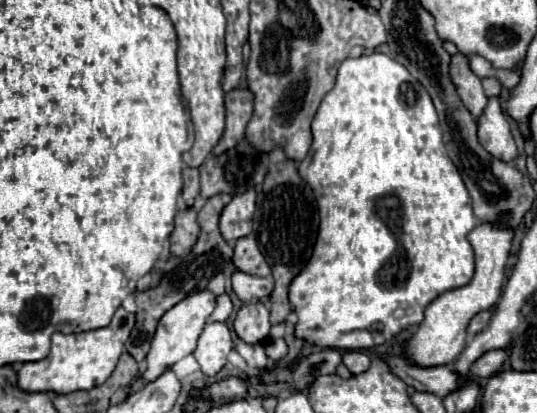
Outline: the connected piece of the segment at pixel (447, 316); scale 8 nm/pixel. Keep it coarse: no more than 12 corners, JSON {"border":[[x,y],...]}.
{"border":[[478,224],[468,234],[474,278],[426,308],[406,342],[410,362],[452,364],[472,316],[504,284],[514,230]]}

